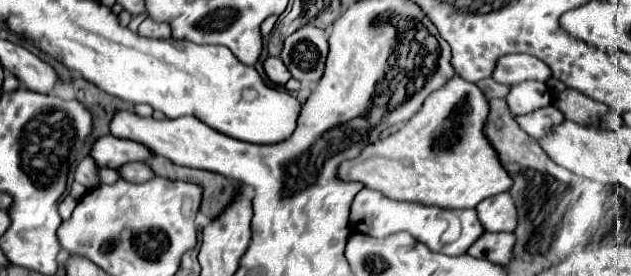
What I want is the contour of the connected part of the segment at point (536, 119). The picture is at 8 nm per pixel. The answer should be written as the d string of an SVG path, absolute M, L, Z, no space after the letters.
M547 105L547 107L541 107L541 109L533 111L533 113L527 113L527 115L515 115L513 119L517 121L517 125L519 125L525 133L529 133L531 137L539 139L539 137L543 137L553 125L561 123L565 117L563 117L563 113L561 113L555 105Z

